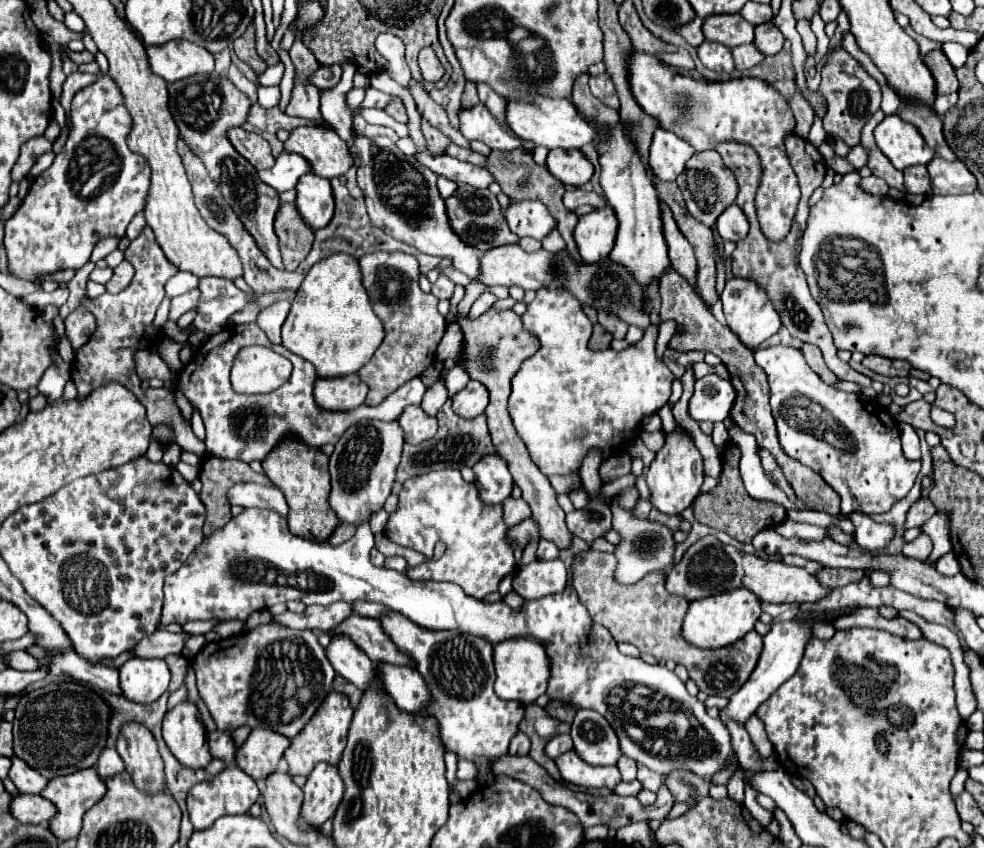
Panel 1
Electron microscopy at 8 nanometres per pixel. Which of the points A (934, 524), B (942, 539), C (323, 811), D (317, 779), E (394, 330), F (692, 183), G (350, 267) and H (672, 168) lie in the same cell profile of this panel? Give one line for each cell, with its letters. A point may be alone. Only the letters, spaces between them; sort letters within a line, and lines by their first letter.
A B
C D
E
F
G
H

